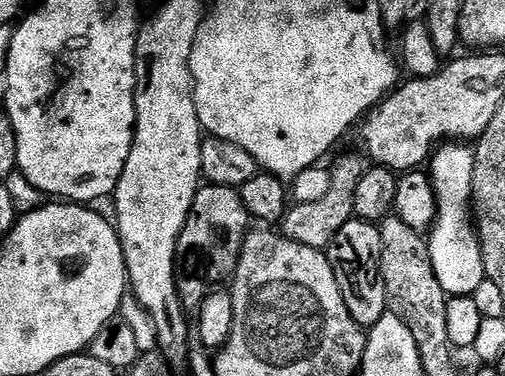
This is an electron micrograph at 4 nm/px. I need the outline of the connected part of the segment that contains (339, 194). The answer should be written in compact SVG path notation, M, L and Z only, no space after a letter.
M362 152L359 153L347 153L336 165L330 166L329 192L321 199L317 199L317 203L292 204L288 208L281 222L283 236L320 251L326 250L327 246L333 243L337 231L341 231L341 227L345 227L345 223L349 223L355 217L357 186L361 184L361 175L365 175L369 168L368 158Z

